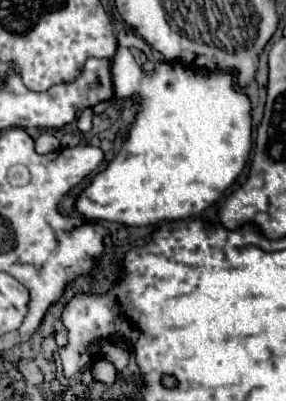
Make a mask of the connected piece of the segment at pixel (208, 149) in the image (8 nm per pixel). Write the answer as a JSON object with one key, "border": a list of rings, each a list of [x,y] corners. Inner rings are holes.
{"border":[[[119,47],[111,59],[113,97],[137,99],[139,111],[129,129],[129,137],[113,161],[99,171],[75,201],[75,211],[89,221],[113,221],[127,227],[159,225],[183,217],[195,217],[211,207],[221,193],[233,185],[243,171],[253,139],[251,139],[251,101],[235,85],[231,71],[201,71],[183,67],[181,63],[161,61],[153,71],[137,65],[127,47]]]}

